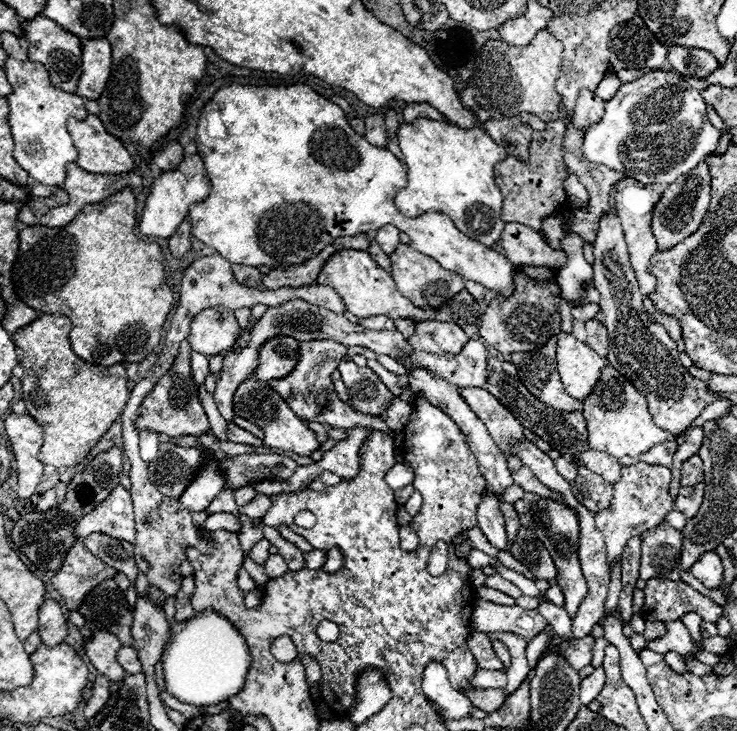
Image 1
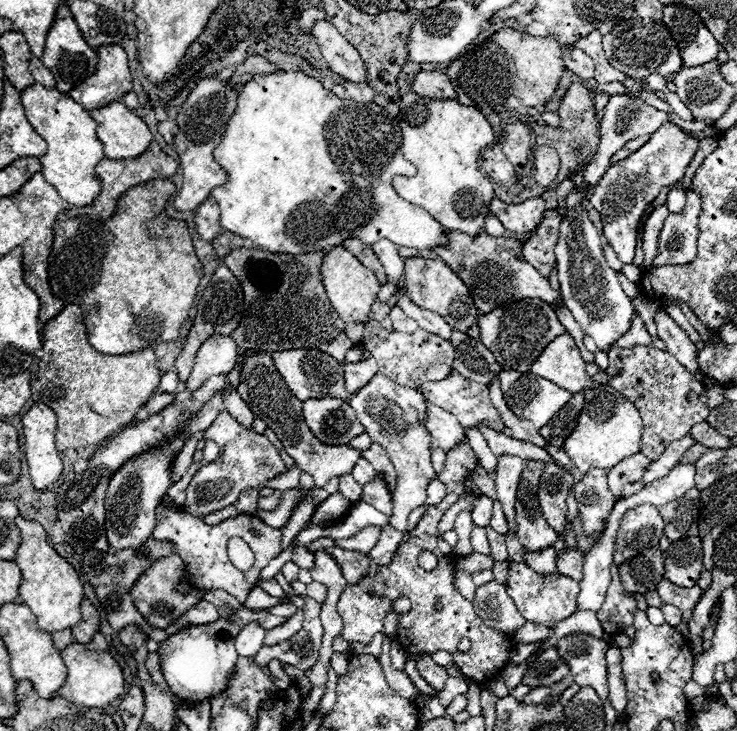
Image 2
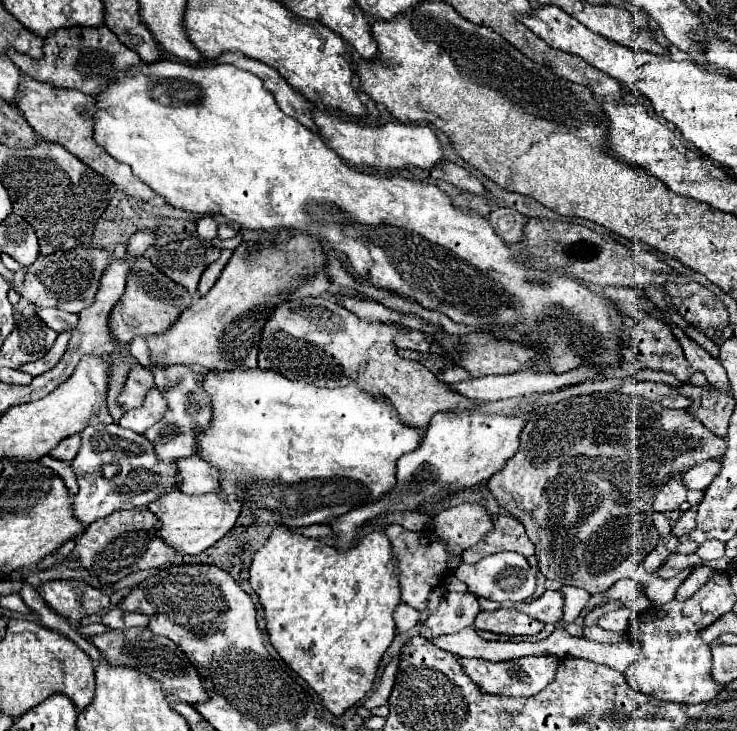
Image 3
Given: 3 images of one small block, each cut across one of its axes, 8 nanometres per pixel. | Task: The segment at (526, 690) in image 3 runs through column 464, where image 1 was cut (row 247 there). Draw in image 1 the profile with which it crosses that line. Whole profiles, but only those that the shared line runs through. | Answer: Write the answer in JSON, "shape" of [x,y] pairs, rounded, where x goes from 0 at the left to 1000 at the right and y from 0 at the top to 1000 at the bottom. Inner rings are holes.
{"shape":[[[950,224],[942,233],[936,233],[936,238],[920,244],[920,249],[904,254],[898,271],[893,274],[885,290],[885,317],[893,342],[906,342],[920,331],[925,331],[928,326],[934,326],[936,320],[942,320],[950,312],[961,290],[961,282],[963,282],[963,227]]]}

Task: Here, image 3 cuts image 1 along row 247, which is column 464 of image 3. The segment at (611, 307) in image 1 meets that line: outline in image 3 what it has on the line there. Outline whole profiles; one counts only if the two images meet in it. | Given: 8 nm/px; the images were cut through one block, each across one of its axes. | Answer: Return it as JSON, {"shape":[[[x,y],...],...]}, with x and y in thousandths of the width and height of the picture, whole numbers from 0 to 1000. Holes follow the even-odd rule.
{"shape":[[[605,810],[600,815],[600,824],[594,829],[594,837],[586,840],[570,862],[570,870],[578,876],[586,876],[600,867],[616,867],[624,865],[632,856],[640,856],[646,848],[646,840],[651,837],[649,821],[640,813],[621,813],[621,810]]]}

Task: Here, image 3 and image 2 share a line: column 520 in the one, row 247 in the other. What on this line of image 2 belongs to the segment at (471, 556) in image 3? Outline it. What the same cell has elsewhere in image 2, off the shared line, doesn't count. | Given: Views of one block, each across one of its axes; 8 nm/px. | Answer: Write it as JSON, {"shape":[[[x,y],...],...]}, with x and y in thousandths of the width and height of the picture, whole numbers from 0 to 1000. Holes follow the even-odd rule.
{"shape":[[[741,287],[733,309],[727,312],[727,320],[719,323],[708,339],[708,350],[714,353],[714,358],[719,358],[741,380],[754,361],[752,337],[757,331],[757,312],[760,312],[757,290]]]}

